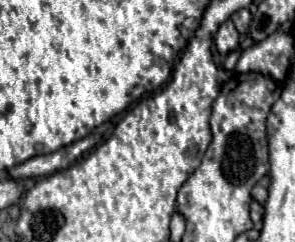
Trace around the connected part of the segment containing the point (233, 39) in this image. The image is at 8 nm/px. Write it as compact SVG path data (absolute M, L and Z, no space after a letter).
M231 20L221 24L221 28L217 30L215 44L217 44L217 50L221 54L227 54L229 50L237 48L237 44L239 44L239 32L237 32L237 28L235 28L235 24Z

